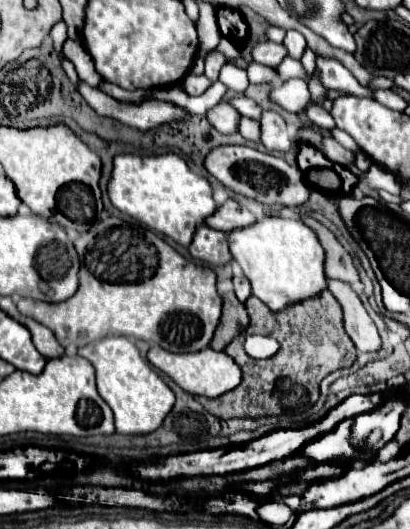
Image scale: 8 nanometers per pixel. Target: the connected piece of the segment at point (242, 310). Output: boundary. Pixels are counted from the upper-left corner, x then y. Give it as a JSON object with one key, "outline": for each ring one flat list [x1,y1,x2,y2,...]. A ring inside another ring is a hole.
{"outline":[[226,292,222,296,222,300,224,300,222,318,220,318,216,334,210,342,210,348,214,348,214,350,224,350,230,344,230,340,236,338,238,334,242,334,250,324,246,306,234,296,234,292]]}

